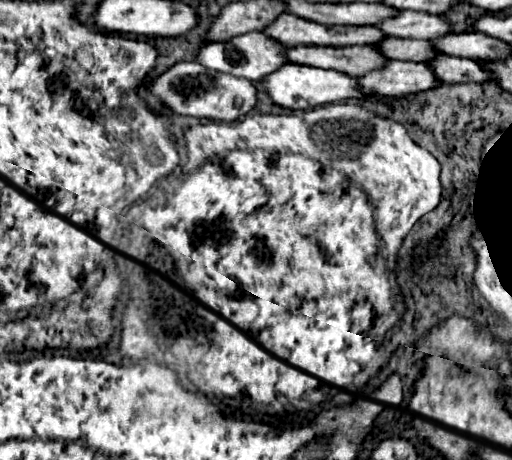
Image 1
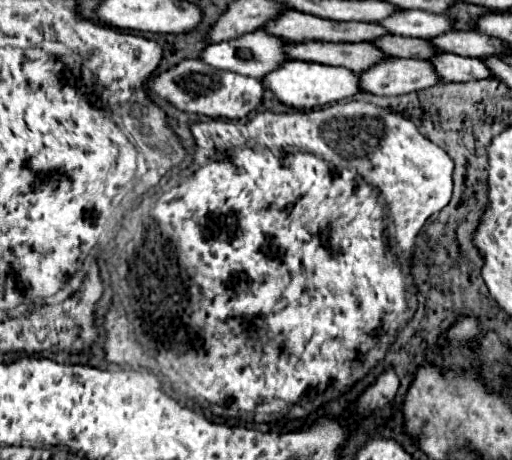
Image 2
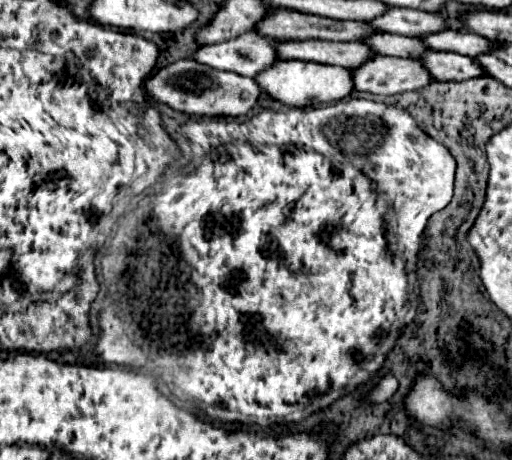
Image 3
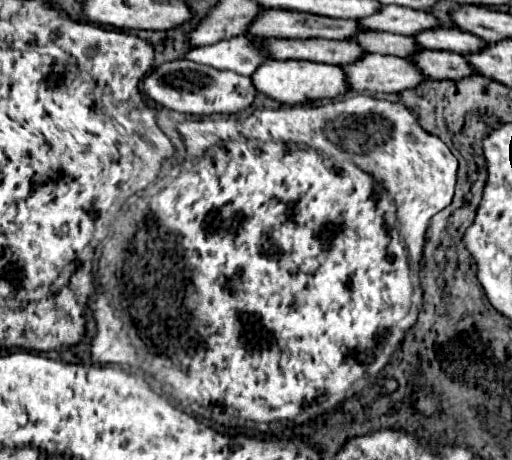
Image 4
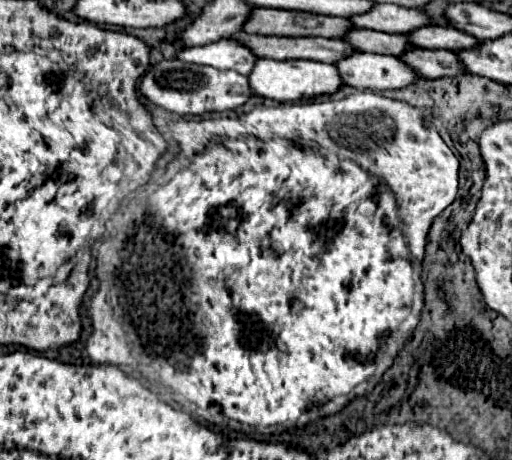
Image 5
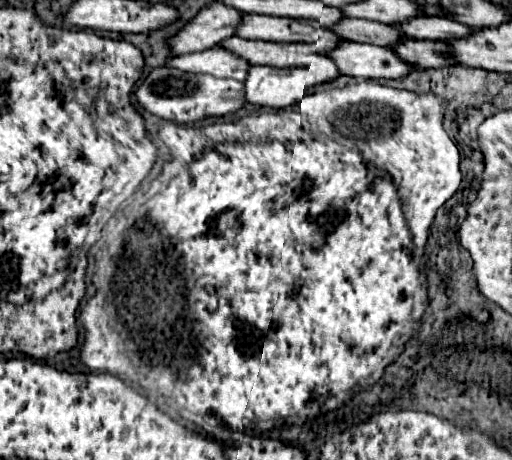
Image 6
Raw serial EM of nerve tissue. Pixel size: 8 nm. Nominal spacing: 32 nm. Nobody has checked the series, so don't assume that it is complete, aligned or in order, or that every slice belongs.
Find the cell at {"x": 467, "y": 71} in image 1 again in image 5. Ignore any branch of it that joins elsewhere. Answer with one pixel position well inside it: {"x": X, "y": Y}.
{"x": 431, "y": 64}

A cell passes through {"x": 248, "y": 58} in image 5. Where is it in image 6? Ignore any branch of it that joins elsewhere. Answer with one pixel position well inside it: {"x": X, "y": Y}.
{"x": 219, "y": 62}

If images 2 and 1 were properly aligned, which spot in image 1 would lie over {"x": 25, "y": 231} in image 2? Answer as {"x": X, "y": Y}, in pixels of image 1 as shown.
{"x": 37, "y": 225}

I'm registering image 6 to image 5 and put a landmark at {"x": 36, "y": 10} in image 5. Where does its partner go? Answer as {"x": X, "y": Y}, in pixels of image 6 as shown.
{"x": 35, "y": 18}

